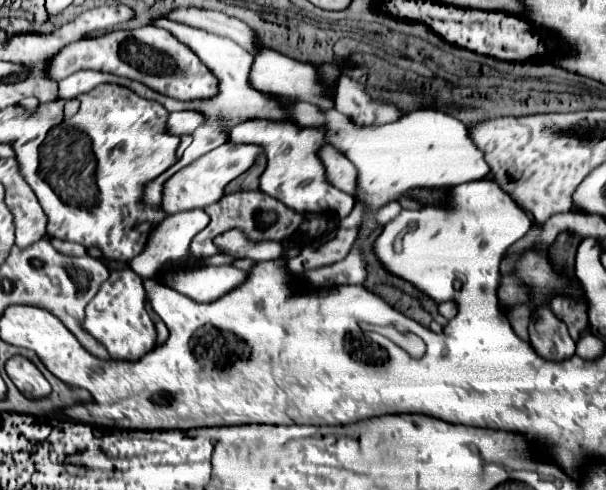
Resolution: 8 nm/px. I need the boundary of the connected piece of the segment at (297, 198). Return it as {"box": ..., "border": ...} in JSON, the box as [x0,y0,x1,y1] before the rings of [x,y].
{"box":[229,118,355,220],"border":[[[253,118],[247,122],[241,122],[235,126],[229,134],[229,140],[233,144],[259,144],[265,150],[267,156],[267,168],[261,176],[261,190],[277,200],[281,200],[285,206],[289,206],[295,212],[301,214],[331,214],[339,220],[351,214],[355,200],[353,196],[337,190],[333,184],[325,178],[325,166],[319,158],[319,150],[327,146],[325,140],[325,128],[301,128],[295,126],[295,122],[271,122],[265,118]]]}

